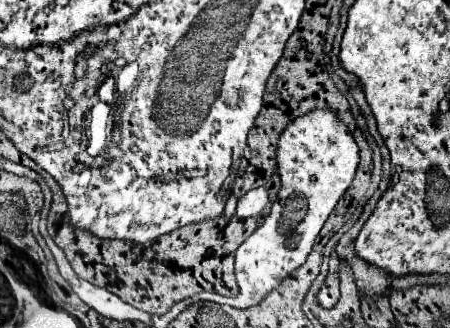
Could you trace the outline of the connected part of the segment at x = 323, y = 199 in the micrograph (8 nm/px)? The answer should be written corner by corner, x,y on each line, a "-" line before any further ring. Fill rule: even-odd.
315,110
311,114
305,114
291,122
285,132
279,138
277,148
277,168
281,176
281,190
277,200
271,206
269,216
263,220
263,224
237,248
235,252
235,278
239,286
239,294
229,300
221,300
221,304
229,304
233,308
249,308
259,304
271,290
275,290
283,278
287,278
293,270
297,270
309,256
313,242
317,234
321,232
325,220
333,212
339,198
345,194
345,190
351,186
351,180
355,176
359,164
359,148
349,134
347,126
337,120
333,110

